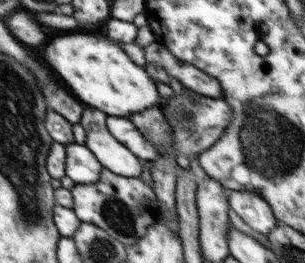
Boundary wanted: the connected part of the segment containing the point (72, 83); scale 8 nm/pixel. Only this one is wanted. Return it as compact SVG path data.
M91 33L55 36L45 48L45 62L81 102L109 116L129 118L136 112L158 107L159 98L166 92L157 88L145 68L137 66L112 40Z

